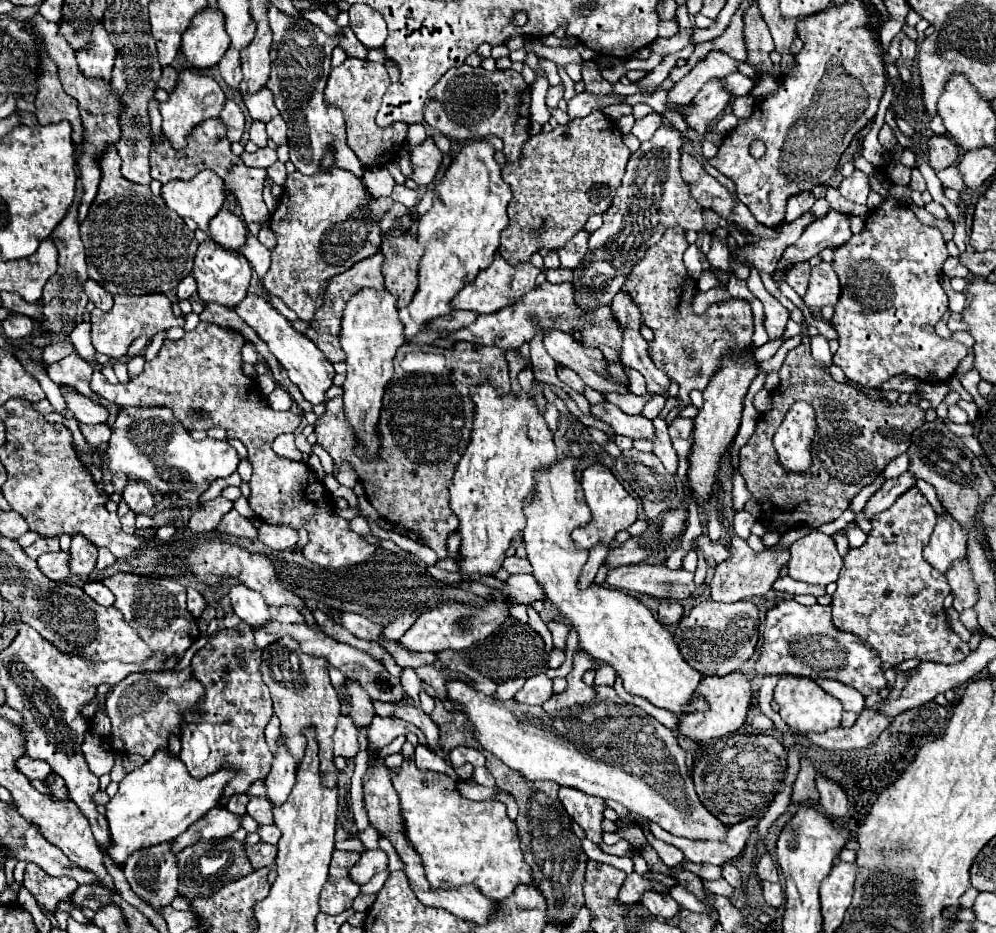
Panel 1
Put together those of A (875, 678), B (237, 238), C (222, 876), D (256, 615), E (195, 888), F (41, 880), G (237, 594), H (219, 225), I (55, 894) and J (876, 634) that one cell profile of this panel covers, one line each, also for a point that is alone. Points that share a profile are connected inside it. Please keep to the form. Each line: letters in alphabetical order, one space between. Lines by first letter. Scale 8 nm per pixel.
A
B H
C E
D G
F I
J

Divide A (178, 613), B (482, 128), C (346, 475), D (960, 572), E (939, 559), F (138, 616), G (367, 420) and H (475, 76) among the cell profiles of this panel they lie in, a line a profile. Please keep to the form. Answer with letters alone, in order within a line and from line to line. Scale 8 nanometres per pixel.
A F
B H
C
D
E
G

